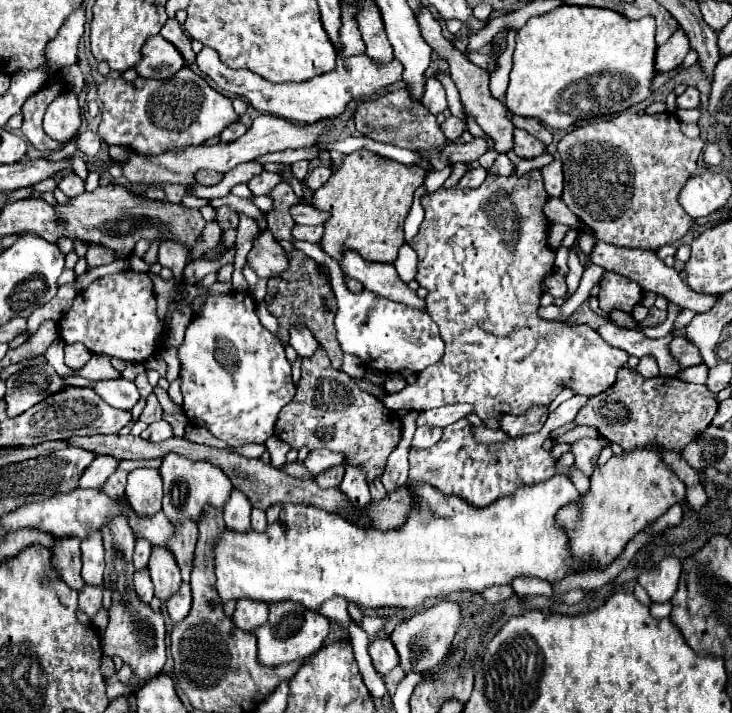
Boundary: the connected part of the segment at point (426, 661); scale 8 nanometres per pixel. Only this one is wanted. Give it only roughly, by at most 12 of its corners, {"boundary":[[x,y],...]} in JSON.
{"boundary":[[442,600],[390,632],[404,672],[440,666],[462,622]]}

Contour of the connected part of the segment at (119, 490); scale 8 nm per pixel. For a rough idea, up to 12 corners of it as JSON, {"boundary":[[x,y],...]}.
{"boundary":[[116,470],[98,490],[110,498],[124,496],[128,472]]}

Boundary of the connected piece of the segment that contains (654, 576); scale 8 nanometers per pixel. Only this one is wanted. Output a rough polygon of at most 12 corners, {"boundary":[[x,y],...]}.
{"boundary":[[664,558],[638,582],[652,602],[668,602],[682,564]]}

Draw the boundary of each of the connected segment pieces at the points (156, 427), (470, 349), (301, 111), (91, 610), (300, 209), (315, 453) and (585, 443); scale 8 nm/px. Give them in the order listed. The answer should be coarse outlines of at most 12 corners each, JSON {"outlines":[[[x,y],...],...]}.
{"outlines":[[[166,420],[150,424],[144,440],[164,442],[172,438],[172,426]],[[540,170],[422,196],[444,356],[390,410],[596,396],[628,352],[538,316]],[[212,48],[200,72],[260,114],[300,124],[344,108],[400,82],[392,60],[338,58],[306,82],[272,84],[220,64]],[[84,586],[78,598],[80,610],[94,620],[102,608],[102,588]],[[302,202],[290,208],[296,224],[324,224],[326,212]],[[310,450],[304,466],[314,476],[334,464],[344,456],[328,450]],[[582,438],[572,444],[574,466],[592,476],[604,440]]]}

